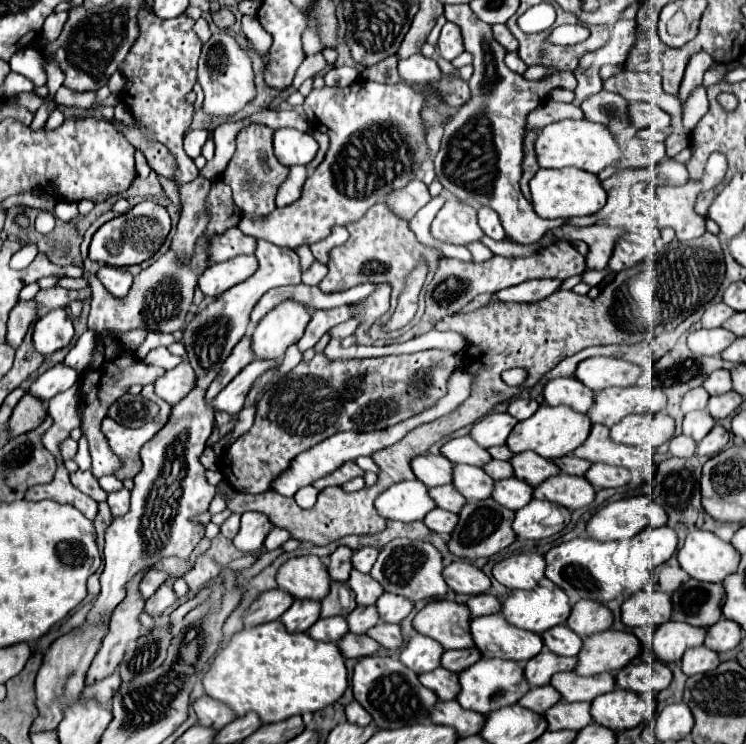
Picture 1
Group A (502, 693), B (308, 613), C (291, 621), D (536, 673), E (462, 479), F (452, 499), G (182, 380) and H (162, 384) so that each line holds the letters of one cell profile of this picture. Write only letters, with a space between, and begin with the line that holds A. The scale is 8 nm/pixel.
A
B C
D
E
F
G H

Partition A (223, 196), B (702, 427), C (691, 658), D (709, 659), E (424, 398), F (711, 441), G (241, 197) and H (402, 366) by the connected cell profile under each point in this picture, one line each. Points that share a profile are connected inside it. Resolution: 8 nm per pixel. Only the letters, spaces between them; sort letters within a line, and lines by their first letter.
A
B
C D
E H
F
G

